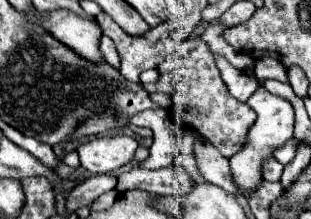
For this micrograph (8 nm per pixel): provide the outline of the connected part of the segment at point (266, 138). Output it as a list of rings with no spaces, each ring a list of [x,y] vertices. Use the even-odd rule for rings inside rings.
[[[258,88],[250,100],[248,106],[258,114],[254,126],[248,132],[248,144],[230,158],[230,170],[234,176],[234,182],[240,188],[240,194],[250,194],[252,190],[256,190],[262,182],[262,160],[266,156],[270,156],[274,152],[274,148],[278,148],[280,144],[284,144],[286,140],[292,138],[292,130],[294,130],[294,108],[288,100],[270,94],[266,88]]]

